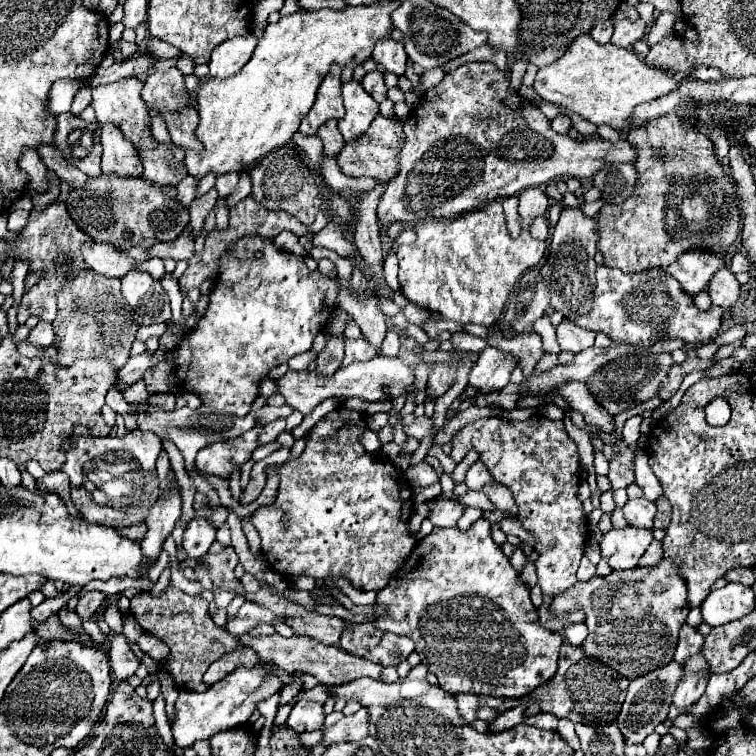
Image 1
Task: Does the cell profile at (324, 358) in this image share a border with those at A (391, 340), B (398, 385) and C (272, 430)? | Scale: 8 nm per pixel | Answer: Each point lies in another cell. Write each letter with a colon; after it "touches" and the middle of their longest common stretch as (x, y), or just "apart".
A: apart
B: touches (327, 374)
C: apart

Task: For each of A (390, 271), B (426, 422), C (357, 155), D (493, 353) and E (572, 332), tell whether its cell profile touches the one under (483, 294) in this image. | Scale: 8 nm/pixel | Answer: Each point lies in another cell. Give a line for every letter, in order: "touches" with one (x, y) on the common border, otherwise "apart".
A: touches (398, 270)
B: apart
C: apart
D: apart
E: apart

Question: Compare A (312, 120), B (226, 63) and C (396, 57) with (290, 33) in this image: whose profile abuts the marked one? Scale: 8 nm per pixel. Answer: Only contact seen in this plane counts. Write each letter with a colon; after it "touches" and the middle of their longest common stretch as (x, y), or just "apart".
A: touches (316, 90)
B: touches (241, 68)
C: touches (375, 42)

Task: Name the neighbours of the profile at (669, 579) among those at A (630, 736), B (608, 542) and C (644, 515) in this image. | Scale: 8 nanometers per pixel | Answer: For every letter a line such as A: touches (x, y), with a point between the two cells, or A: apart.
A: touches (652, 670)
B: touches (625, 568)
C: apart

